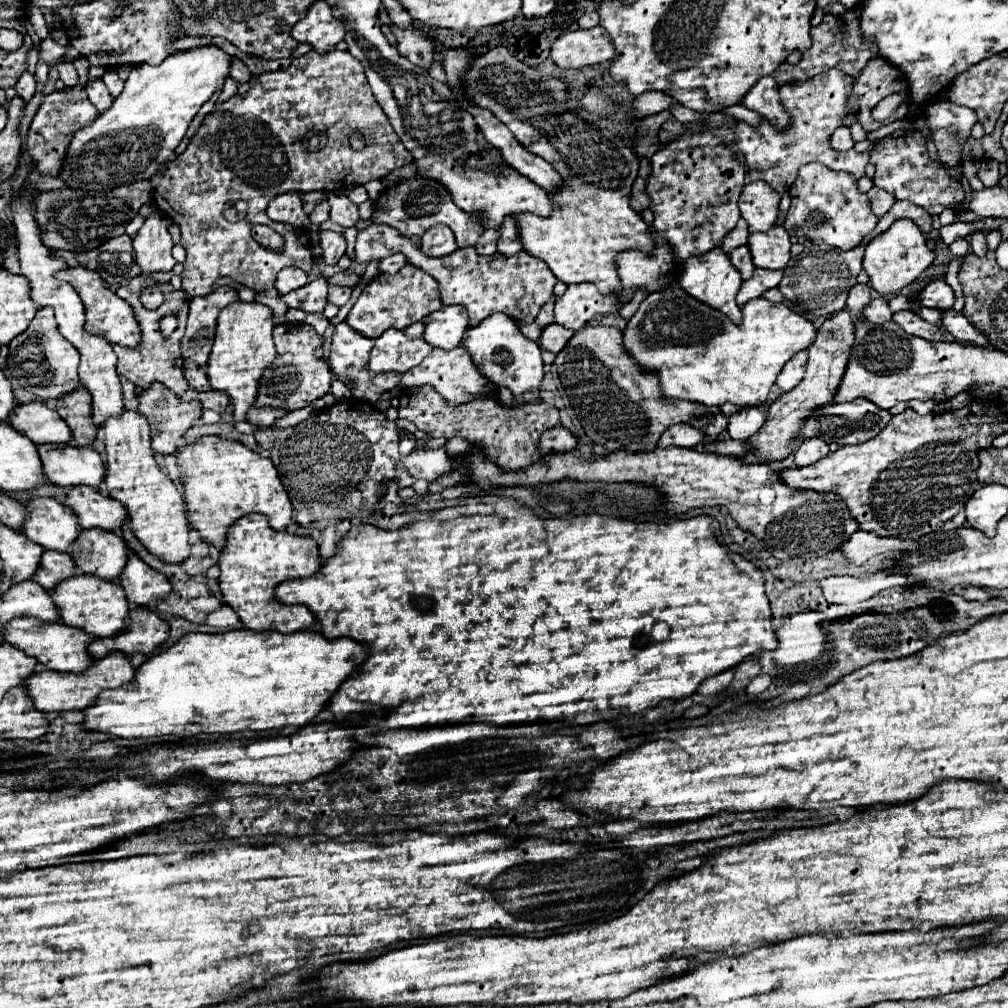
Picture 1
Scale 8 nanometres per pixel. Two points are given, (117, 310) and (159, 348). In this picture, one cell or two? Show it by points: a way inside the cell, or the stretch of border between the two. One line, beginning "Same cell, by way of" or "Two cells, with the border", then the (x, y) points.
Two cells, with the border (113, 346), (118, 344), (134, 348), (141, 343), (141, 331), (134, 315), (134, 310), (124, 299), (118, 297), (115, 292)

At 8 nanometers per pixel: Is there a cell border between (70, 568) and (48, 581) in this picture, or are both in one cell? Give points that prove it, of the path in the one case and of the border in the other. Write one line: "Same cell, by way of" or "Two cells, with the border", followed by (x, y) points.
Same cell, by way of (57, 569)

